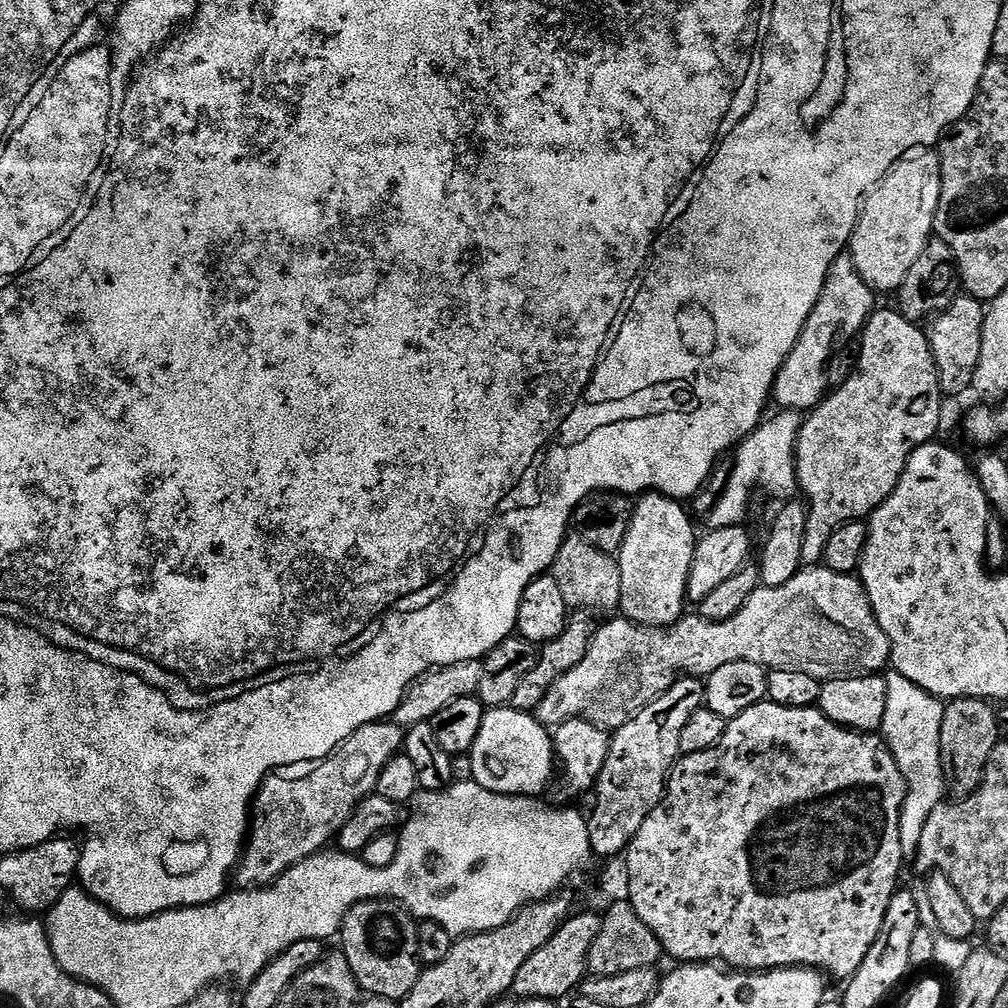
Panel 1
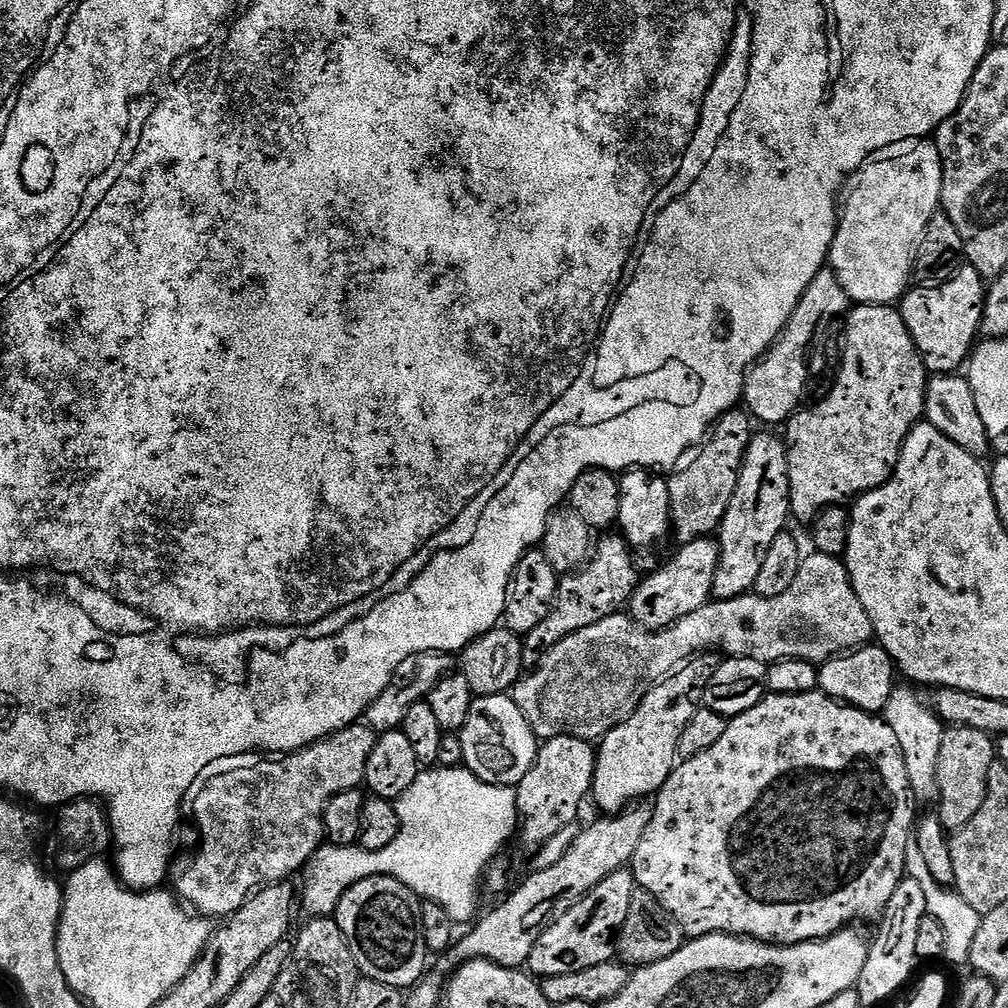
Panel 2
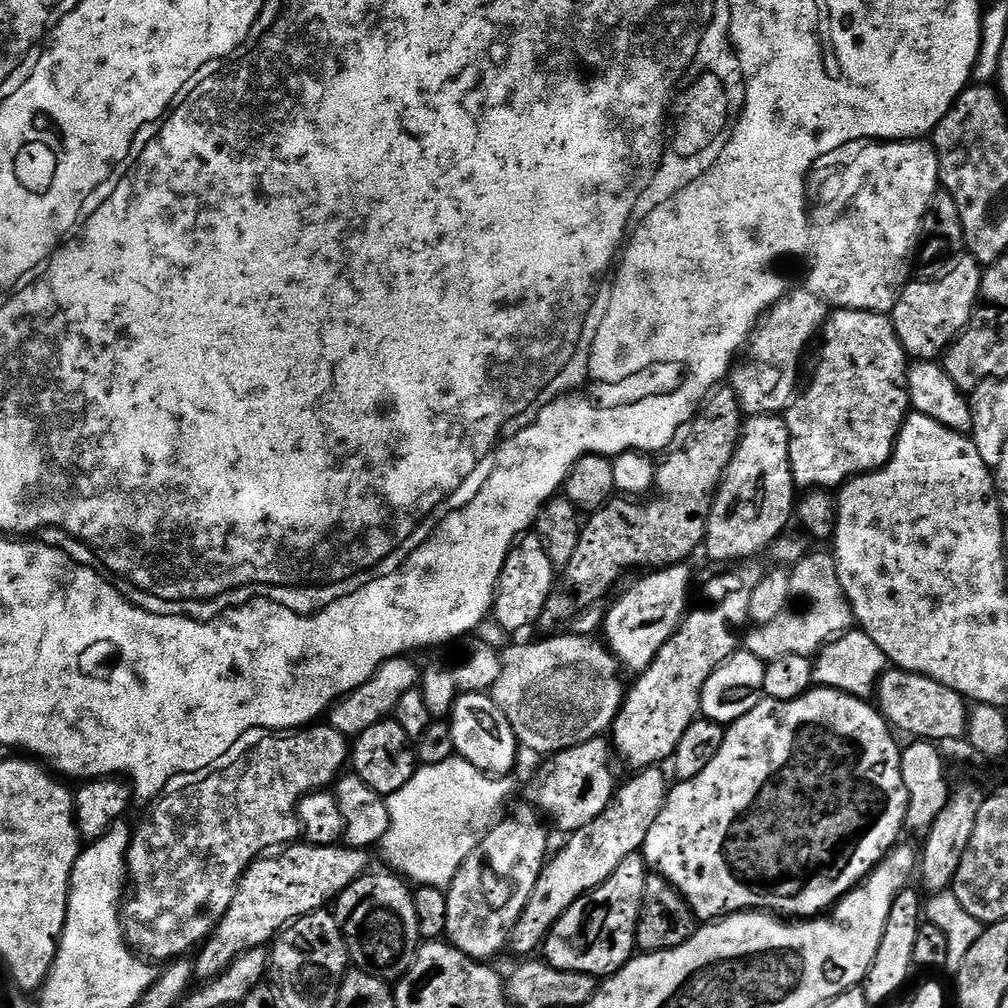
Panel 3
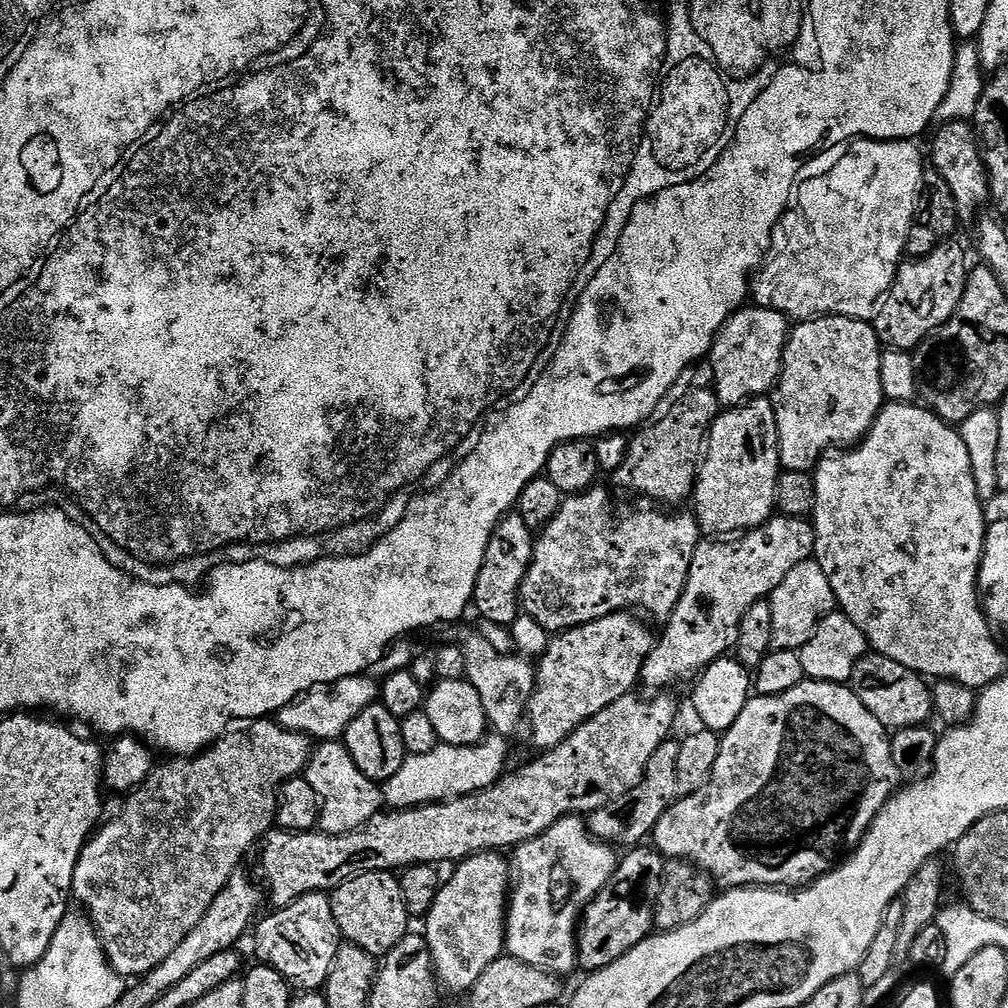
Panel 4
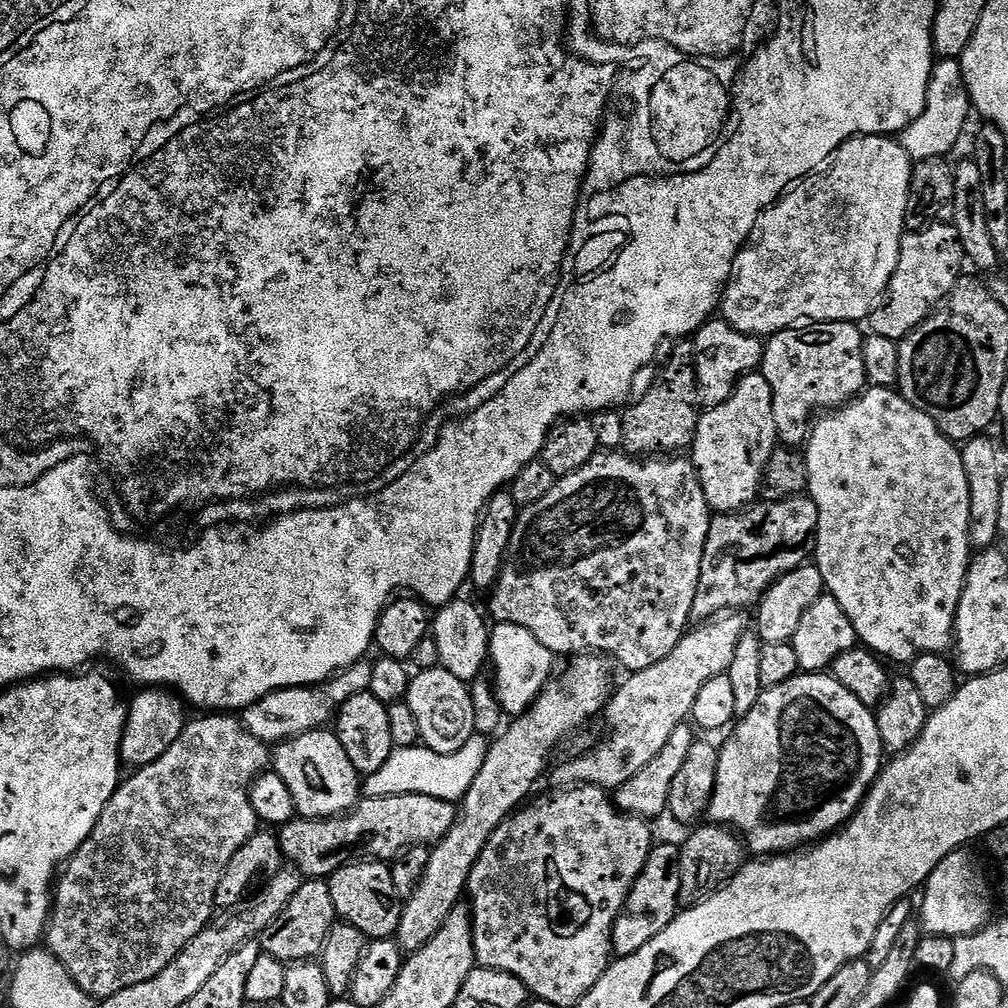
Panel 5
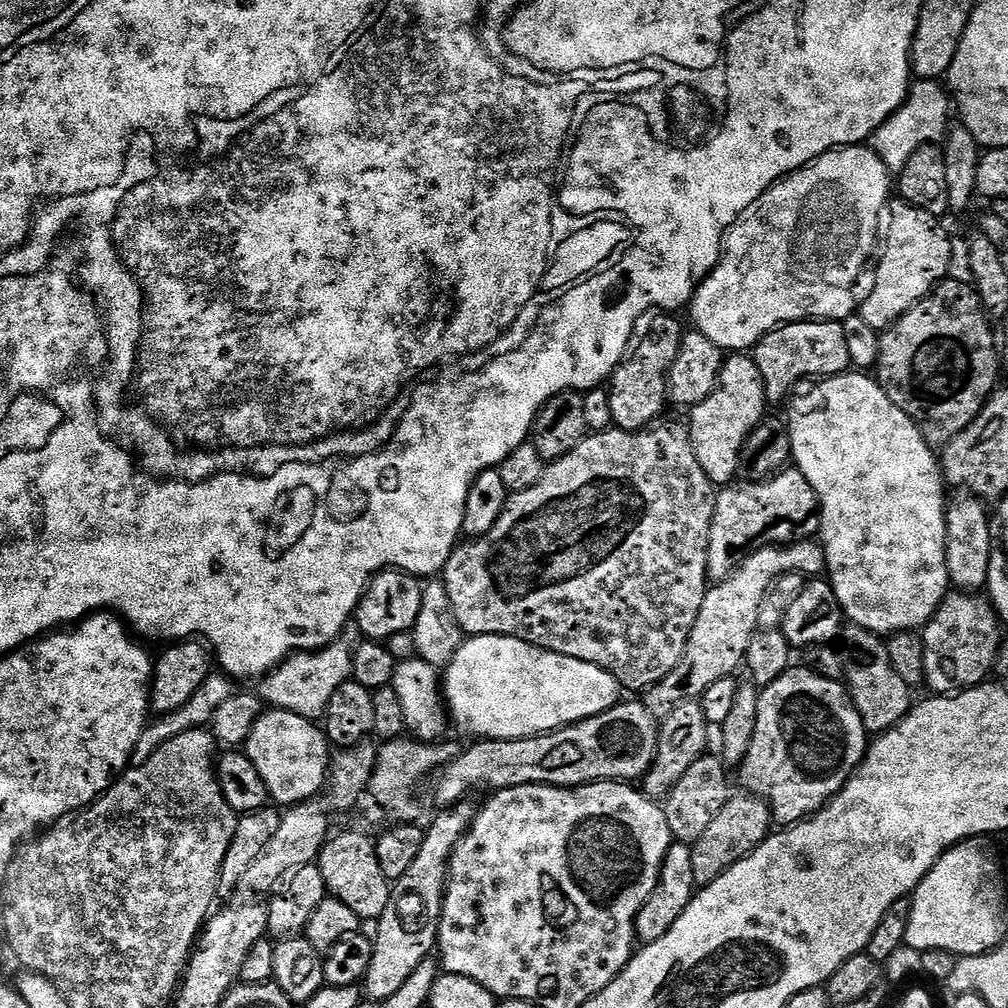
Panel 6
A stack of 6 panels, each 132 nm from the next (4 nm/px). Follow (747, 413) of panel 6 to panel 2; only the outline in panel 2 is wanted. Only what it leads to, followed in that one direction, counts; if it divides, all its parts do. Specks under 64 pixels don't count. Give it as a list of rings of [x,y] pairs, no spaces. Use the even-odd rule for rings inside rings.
[[[760,430],[755,433],[748,447],[748,456],[744,460],[744,473],[740,475],[738,490],[730,502],[730,510],[726,510],[726,518],[718,529],[718,543],[722,549],[720,554],[720,571],[717,572],[712,587],[712,594],[718,600],[733,600],[739,596],[749,595],[758,582],[758,574],[762,564],[766,562],[766,554],[774,546],[780,532],[789,527],[792,510],[792,487],[788,477],[788,453],[783,439],[771,436],[771,431]]]

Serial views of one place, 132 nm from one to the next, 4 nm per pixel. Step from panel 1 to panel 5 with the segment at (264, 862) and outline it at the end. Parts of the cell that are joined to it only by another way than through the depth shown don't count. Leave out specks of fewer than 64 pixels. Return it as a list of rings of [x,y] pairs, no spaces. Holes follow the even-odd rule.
[[[204,714],[201,716],[204,716],[201,720],[193,719],[185,724],[178,742],[174,742],[174,746],[170,746],[170,750],[166,750],[166,754],[158,758],[158,762],[145,768],[135,769],[131,773],[132,777],[129,780],[127,777],[121,783],[110,798],[110,802],[106,802],[106,810],[102,810],[102,818],[98,818],[90,838],[86,838],[86,842],[82,842],[80,849],[68,859],[67,864],[63,865],[55,881],[52,911],[46,929],[46,948],[58,958],[58,962],[62,962],[62,966],[66,966],[74,982],[78,982],[78,986],[86,995],[93,998],[113,996],[118,994],[118,990],[138,986],[138,982],[146,982],[162,974],[162,970],[166,970],[166,966],[174,962],[177,954],[206,928],[209,920],[212,919],[216,908],[218,882],[222,882],[222,874],[226,874],[226,866],[230,866],[230,858],[234,858],[234,854],[238,854],[238,850],[242,850],[242,846],[246,846],[248,839],[261,827],[260,820],[254,812],[254,806],[248,800],[248,792],[252,789],[257,776],[269,767],[269,745],[254,738],[254,734],[250,734],[250,730],[246,730],[235,715]]]

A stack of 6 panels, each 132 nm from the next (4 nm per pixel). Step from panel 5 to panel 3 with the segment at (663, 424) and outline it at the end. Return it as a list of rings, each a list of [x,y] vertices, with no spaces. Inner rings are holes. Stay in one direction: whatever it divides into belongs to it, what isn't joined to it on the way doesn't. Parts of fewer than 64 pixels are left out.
[[[731,386],[713,388],[702,407],[683,429],[678,440],[681,448],[673,447],[659,457],[656,465],[656,480],[652,485],[650,498],[636,499],[625,498],[620,494],[613,495],[611,500],[606,501],[598,511],[591,513],[583,521],[578,546],[568,565],[562,569],[562,583],[558,590],[553,591],[552,597],[546,602],[540,615],[539,627],[545,628],[545,633],[555,633],[559,629],[556,628],[559,624],[566,623],[571,616],[578,615],[583,608],[598,603],[619,582],[623,572],[628,572],[631,568],[659,570],[674,564],[683,564],[695,548],[699,549],[703,545],[712,500],[716,497],[721,482],[724,481],[724,474],[728,471],[736,447],[740,445],[745,419],[745,413]]]

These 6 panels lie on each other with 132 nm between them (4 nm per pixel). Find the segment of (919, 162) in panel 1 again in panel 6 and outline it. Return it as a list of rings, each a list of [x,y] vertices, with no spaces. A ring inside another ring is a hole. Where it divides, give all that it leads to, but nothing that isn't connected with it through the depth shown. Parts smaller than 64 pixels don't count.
[[[864,144],[835,148],[819,156],[813,164],[777,180],[729,228],[716,269],[693,294],[690,313],[696,323],[693,324],[695,331],[706,334],[714,346],[740,354],[755,349],[766,333],[782,324],[797,324],[799,320],[842,322],[847,316],[857,315],[856,283],[867,270],[868,263],[869,268],[873,263],[878,248],[876,235],[879,232],[881,235],[882,217],[893,192],[893,173],[875,150]]]

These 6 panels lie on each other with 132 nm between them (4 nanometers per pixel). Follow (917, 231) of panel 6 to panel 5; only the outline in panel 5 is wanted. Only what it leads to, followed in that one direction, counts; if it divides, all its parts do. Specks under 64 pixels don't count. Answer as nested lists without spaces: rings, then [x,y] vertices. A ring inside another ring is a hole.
[[[932,222],[921,228],[924,228],[921,232],[905,231],[890,286],[870,317],[873,336],[897,342],[906,339],[923,320],[943,305],[965,271],[964,247],[958,238],[958,230],[951,222]]]

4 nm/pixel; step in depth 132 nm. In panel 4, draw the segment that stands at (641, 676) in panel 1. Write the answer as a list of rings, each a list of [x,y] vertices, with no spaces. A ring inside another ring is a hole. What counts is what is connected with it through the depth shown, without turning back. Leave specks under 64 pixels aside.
[[[815,559],[794,566],[794,570],[790,570],[790,574],[786,574],[786,578],[772,591],[770,603],[774,614],[773,649],[799,650],[808,641],[810,634],[814,634],[818,622],[822,622],[822,618],[838,608],[830,578],[826,578],[826,570],[822,570],[822,566]],[[473,634],[462,644],[464,650],[464,675],[468,683],[478,690],[478,698],[482,698],[484,713],[488,716],[489,725],[499,735],[512,738],[512,735],[523,725],[528,711],[528,702],[536,690],[537,669],[531,659],[520,654],[504,656],[496,652],[490,642],[479,634]]]

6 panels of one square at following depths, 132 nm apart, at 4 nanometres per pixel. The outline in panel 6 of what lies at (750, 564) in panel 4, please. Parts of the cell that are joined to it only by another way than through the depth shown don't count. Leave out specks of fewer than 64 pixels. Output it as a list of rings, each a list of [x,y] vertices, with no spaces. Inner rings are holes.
[[[795,466],[771,480],[740,480],[721,487],[716,494],[710,526],[708,578],[719,582],[732,575],[747,556],[763,548],[811,540],[820,531],[820,499]]]

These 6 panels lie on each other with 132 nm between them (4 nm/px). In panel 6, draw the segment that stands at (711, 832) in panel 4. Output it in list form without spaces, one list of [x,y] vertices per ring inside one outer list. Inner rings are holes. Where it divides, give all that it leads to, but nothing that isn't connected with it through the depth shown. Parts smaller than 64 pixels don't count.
[[[793,666],[782,674],[782,678],[778,678],[773,684],[767,685],[761,691],[760,701],[758,702],[758,726],[754,730],[754,742],[750,746],[750,750],[746,754],[746,758],[738,765],[740,772],[740,784],[745,793],[753,796],[759,796],[760,799],[766,801],[772,808],[772,818],[777,825],[791,826],[798,824],[802,820],[820,812],[827,804],[844,789],[846,782],[855,774],[856,769],[864,763],[864,755],[868,753],[868,745],[870,743],[870,733],[864,729],[862,718],[858,714],[858,710],[854,706],[851,696],[848,694],[847,687],[839,680],[831,680],[830,678],[819,676],[805,666]]]

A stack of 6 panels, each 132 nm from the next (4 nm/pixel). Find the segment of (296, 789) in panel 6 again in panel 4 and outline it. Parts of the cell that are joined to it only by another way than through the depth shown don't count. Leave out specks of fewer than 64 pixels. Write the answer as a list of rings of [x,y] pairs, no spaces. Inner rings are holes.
[[[321,743],[308,762],[306,778],[320,799],[319,827],[330,836],[347,836],[350,832],[357,832],[382,810],[381,785],[358,770],[343,743]]]

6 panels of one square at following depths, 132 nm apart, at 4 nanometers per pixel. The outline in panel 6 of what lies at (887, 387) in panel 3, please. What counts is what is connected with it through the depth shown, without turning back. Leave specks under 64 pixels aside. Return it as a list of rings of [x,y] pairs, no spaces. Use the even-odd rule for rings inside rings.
[[[799,320],[797,324],[782,324],[757,342],[754,359],[764,379],[768,404],[772,406],[783,405],[793,395],[792,387],[803,380],[838,376],[850,368],[844,325],[839,320]]]

